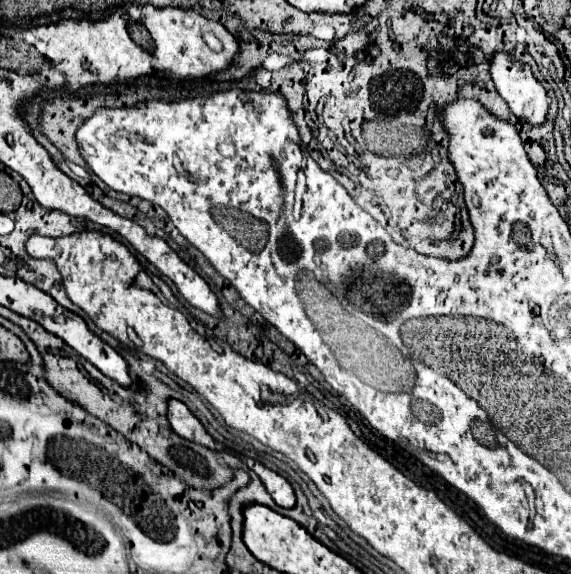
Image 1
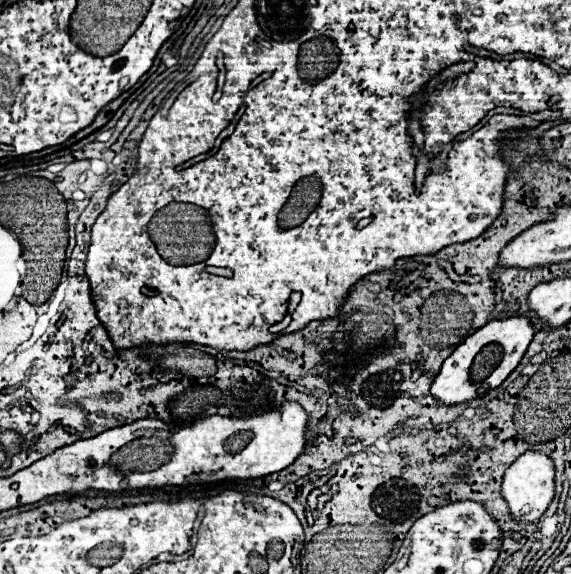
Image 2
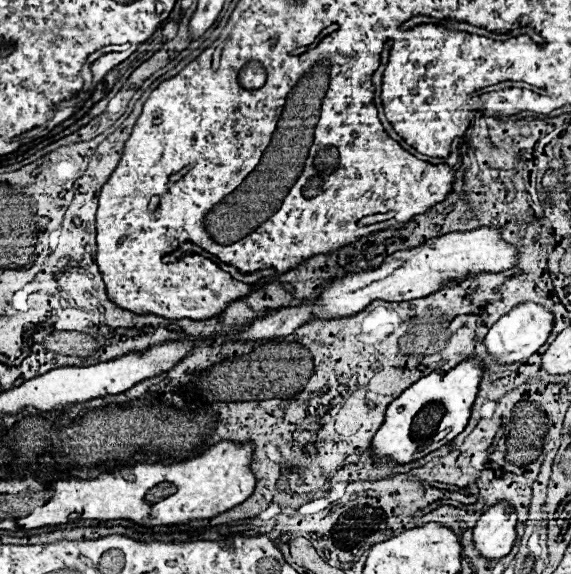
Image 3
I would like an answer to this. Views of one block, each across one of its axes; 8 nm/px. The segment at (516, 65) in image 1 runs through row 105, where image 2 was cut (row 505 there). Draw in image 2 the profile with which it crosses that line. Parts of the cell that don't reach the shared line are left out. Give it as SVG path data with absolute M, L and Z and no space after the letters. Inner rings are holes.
M524 452L502 478L502 498L508 504L510 516L518 524L530 524L540 520L554 498L554 464L542 452Z

